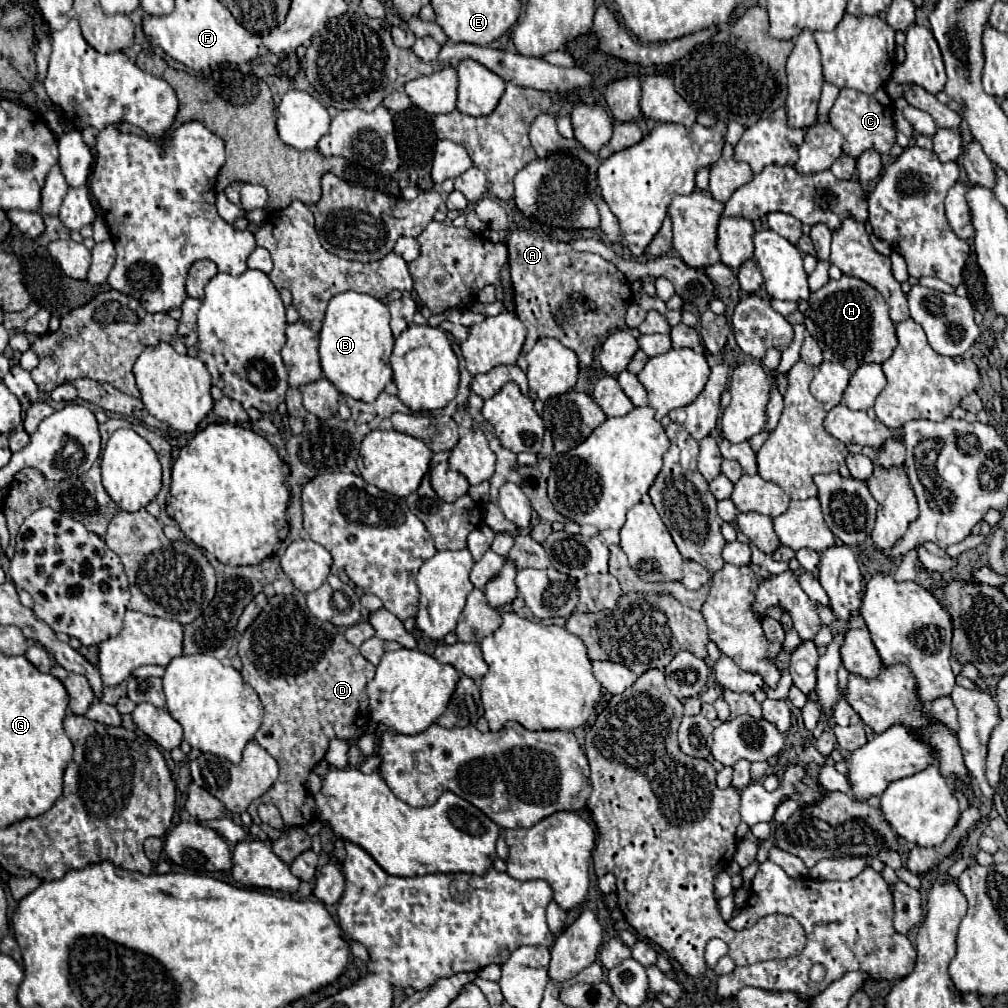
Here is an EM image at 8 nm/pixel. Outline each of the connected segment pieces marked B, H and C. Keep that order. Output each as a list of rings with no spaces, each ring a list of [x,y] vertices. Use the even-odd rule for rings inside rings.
[[[345,291],[345,293],[335,295],[327,305],[319,337],[321,337],[321,341],[319,341],[321,371],[343,395],[371,403],[385,389],[385,385],[391,383],[393,375],[391,375],[389,355],[393,351],[393,333],[389,327],[389,309],[379,299],[369,297],[369,295],[361,295],[355,291]]]
[[[843,275],[839,281],[829,281],[809,297],[809,309],[805,313],[805,327],[819,343],[823,357],[833,363],[841,363],[853,373],[863,363],[883,363],[891,357],[897,337],[895,325],[889,317],[889,305],[877,289],[869,283]]]
[[[841,89],[833,109],[829,111],[829,121],[845,137],[843,151],[851,157],[859,157],[867,149],[889,153],[889,149],[895,145],[895,127],[891,115],[893,103],[883,89],[879,89],[875,95],[865,95],[855,89]]]

